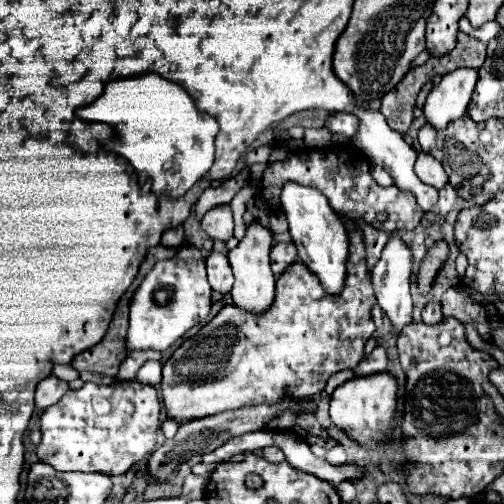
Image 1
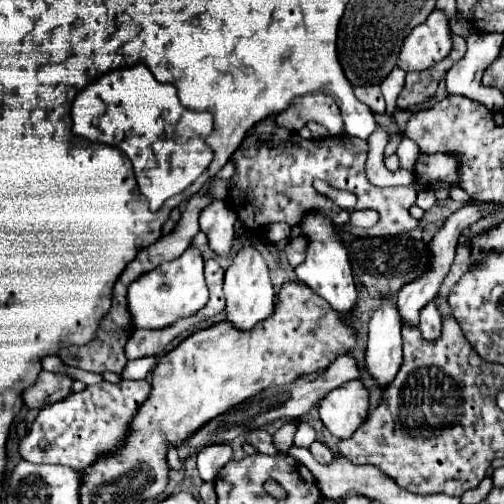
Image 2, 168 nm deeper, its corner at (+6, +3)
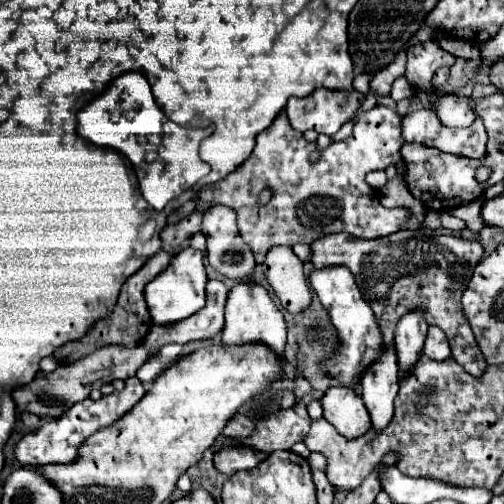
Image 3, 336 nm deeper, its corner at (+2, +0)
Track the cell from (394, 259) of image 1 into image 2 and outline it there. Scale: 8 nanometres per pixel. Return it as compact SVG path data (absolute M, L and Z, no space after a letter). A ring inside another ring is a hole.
M384 299L370 319L366 371L378 387L388 387L402 365L402 321L394 299Z

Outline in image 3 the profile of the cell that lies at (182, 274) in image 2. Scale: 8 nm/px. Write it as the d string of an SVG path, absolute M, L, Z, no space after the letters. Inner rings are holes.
M186 248L186 252L180 252L174 258L174 264L162 272L162 276L156 276L150 284L146 284L146 304L148 312L154 324L170 324L184 320L186 316L192 316L198 312L204 304L204 286L206 286L206 268L204 268L204 254L194 248Z

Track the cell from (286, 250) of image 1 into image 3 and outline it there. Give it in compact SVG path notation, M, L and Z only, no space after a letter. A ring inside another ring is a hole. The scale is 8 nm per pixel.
M402 230L402 232L390 234L386 238L376 238L376 240L362 240L362 238L350 236L346 232L338 232L338 234L318 236L310 244L310 250L312 250L310 262L314 268L326 268L326 266L334 266L334 264L348 266L356 278L356 284L360 286L364 300L370 304L374 314L382 320L398 322L404 312L422 304L422 308L426 308L426 322L436 324L446 332L454 360L466 372L470 372L474 376L480 376L486 370L486 360L484 360L482 352L478 350L478 344L474 340L468 320L462 314L462 304L460 304L460 296L466 290L472 270L476 268L476 264L482 258L482 246L476 240L462 240L456 236L430 236L430 232L426 232L426 230Z

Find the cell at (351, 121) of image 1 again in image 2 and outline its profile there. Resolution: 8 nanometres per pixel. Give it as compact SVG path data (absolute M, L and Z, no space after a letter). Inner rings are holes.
M310 93L310 95L294 97L294 103L290 103L286 111L276 115L276 123L290 131L300 131L308 121L316 121L328 127L332 135L344 133L340 109L332 101L332 97L324 93Z

